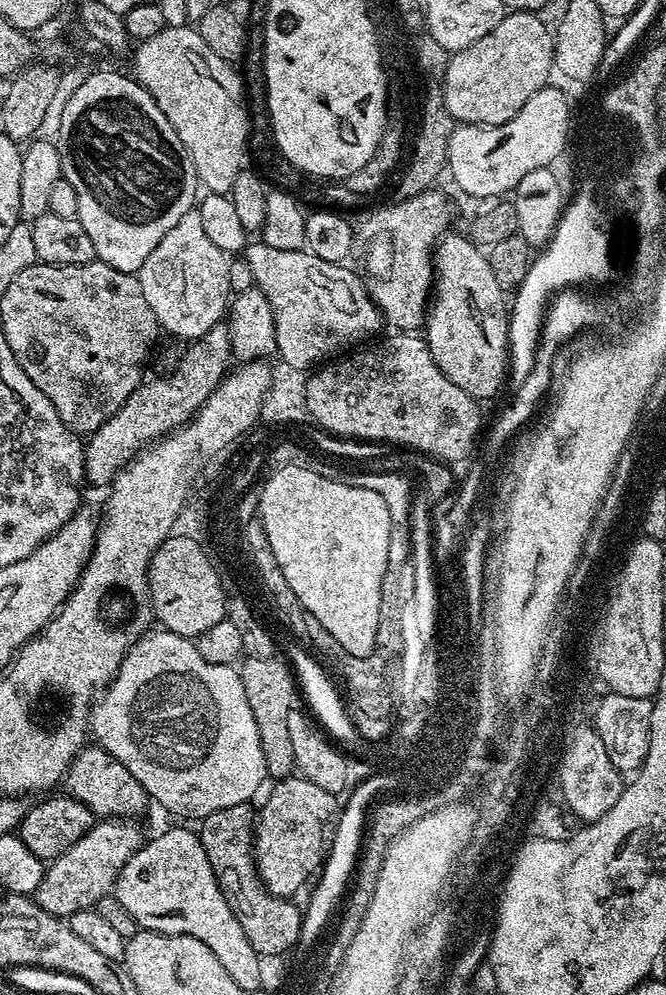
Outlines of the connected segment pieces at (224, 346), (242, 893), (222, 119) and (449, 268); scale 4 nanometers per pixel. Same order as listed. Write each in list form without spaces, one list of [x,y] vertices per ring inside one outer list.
[[[221,322],[210,326],[210,330],[206,330],[206,334],[202,334],[196,340],[191,341],[185,348],[188,349],[181,354],[180,361],[177,362],[176,369],[170,376],[143,381],[134,390],[134,393],[130,394],[122,407],[100,426],[98,431],[91,433],[84,449],[84,474],[85,481],[89,485],[102,486],[102,488],[111,485],[116,473],[137,452],[146,448],[148,444],[171,435],[177,428],[187,424],[195,416],[197,410],[205,404],[210,394],[213,393],[224,377],[228,375],[230,371],[228,362],[232,362],[234,357],[232,355],[232,330],[227,323]]]
[[[251,803],[239,804],[238,806],[226,806],[226,810],[214,810],[214,814],[205,816],[203,820],[199,821],[198,824],[198,835],[200,841],[202,842],[202,850],[206,850],[206,858],[210,858],[210,870],[214,870],[214,878],[218,882],[218,886],[222,890],[222,894],[226,898],[226,902],[230,906],[230,910],[234,914],[234,918],[238,918],[238,923],[242,926],[242,931],[245,932],[246,938],[250,938],[250,946],[254,946],[254,950],[257,952],[259,949],[263,949],[264,952],[281,952],[286,950],[287,952],[292,952],[295,949],[295,944],[299,945],[301,943],[300,938],[300,925],[302,923],[302,912],[301,909],[296,909],[292,905],[293,901],[291,899],[285,898],[283,896],[272,896],[268,893],[267,888],[260,880],[260,876],[256,872],[256,857],[254,855],[254,825],[257,818],[257,813],[252,808]]]
[[[166,26],[154,38],[135,45],[131,75],[154,98],[158,110],[170,118],[174,134],[186,146],[194,162],[197,181],[209,193],[231,193],[234,178],[245,171],[244,152],[249,151],[249,113],[245,83],[229,61],[218,58],[192,26]]]
[[[445,235],[434,249],[434,299],[426,313],[426,339],[428,349],[438,362],[438,370],[454,382],[454,386],[462,386],[466,394],[477,401],[485,402],[500,392],[509,375],[508,322],[510,304],[504,296],[506,289],[494,278],[494,270],[490,270],[487,255],[467,235]]]

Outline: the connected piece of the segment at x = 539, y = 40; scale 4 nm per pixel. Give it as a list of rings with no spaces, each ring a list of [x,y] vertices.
[[[509,11],[486,34],[486,38],[478,38],[470,46],[466,46],[461,52],[453,52],[449,58],[449,65],[446,66],[444,78],[445,106],[450,115],[460,124],[504,124],[538,90],[542,90],[549,83],[548,75],[553,75],[553,60],[555,58],[554,32],[551,27],[540,21],[541,17],[535,12],[514,12]]]

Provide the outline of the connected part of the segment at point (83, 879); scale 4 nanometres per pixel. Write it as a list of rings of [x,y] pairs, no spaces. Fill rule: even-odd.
[[[104,818],[93,823],[91,830],[74,842],[45,867],[44,877],[36,887],[34,899],[42,910],[66,918],[78,910],[95,908],[103,896],[116,887],[116,879],[126,862],[144,843],[145,833],[140,833],[136,822],[124,818]]]

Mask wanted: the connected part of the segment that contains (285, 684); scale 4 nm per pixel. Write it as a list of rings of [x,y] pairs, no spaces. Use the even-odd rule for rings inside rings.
[[[272,654],[268,657],[249,655],[238,668],[240,681],[246,690],[246,702],[250,702],[250,710],[254,710],[254,720],[258,722],[266,770],[273,781],[282,780],[296,772],[294,749],[290,743],[290,729],[286,718],[290,718],[294,711],[295,704],[292,703],[296,698],[298,700],[298,687],[293,669],[284,660],[282,662],[276,658]]]

